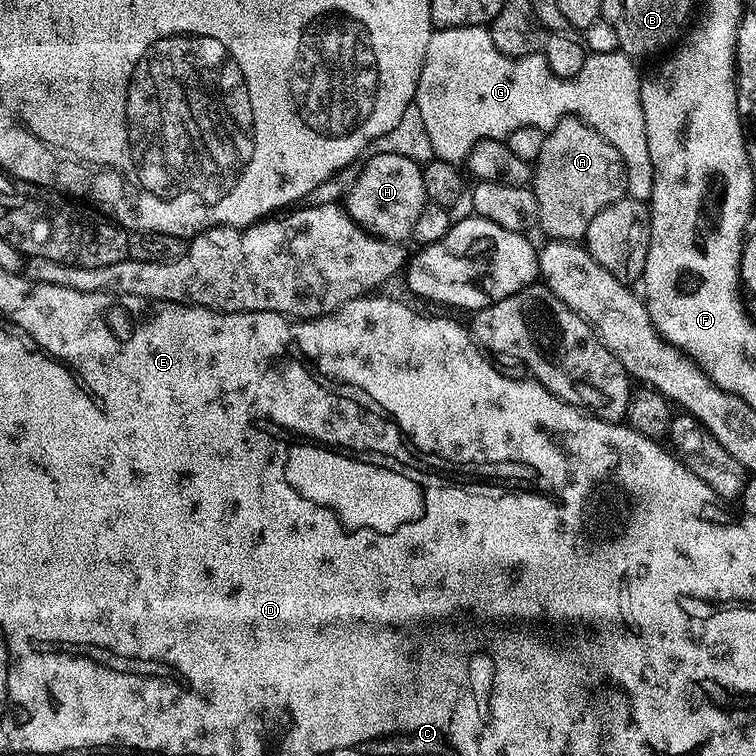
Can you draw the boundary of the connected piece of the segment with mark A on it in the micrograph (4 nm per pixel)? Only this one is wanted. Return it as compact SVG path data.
M564 116L553 128L547 129L542 154L538 154L532 169L530 187L538 198L539 231L544 231L545 237L554 240L583 241L590 222L594 222L596 215L615 200L625 199L629 184L628 171L618 150L583 120L576 116Z

